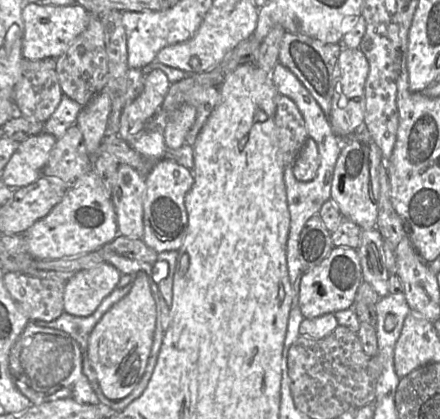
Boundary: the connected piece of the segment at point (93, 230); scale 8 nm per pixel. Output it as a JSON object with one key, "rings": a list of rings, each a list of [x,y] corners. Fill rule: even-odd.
{"rings":[[[94,169],[70,189],[63,199],[25,233],[30,255],[37,260],[55,260],[89,253],[111,242],[118,235],[116,212]]]}

